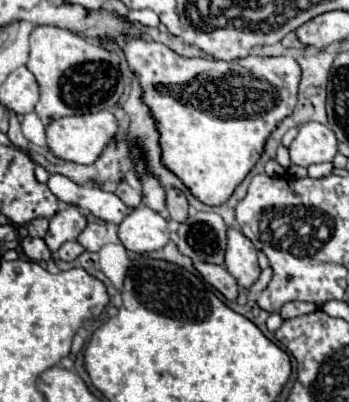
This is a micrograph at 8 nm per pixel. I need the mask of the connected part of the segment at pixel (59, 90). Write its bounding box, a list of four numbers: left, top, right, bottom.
[27,25,123,125]

